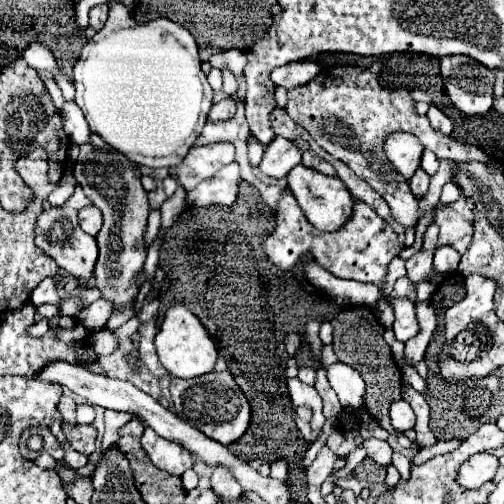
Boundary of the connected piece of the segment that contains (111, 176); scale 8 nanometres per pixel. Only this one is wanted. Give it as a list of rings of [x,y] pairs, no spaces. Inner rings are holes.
[[[80,144],[74,176],[90,202],[104,214],[104,226],[96,236],[100,250],[94,266],[96,286],[100,288],[102,298],[108,298],[114,304],[130,304],[138,294],[134,278],[144,268],[146,260],[142,236],[148,218],[148,196],[140,184],[140,176],[136,176],[136,164],[128,162],[128,158],[116,150],[100,150],[94,144]]]

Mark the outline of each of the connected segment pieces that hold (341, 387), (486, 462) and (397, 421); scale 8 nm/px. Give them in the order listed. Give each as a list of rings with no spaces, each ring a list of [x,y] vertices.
[[[336,362],[326,368],[326,376],[330,386],[338,394],[342,408],[348,412],[356,412],[364,398],[364,380],[360,372],[342,362]]]
[[[486,452],[474,454],[458,468],[456,482],[458,482],[458,486],[462,486],[466,490],[480,488],[482,484],[494,480],[496,468],[498,468],[498,458],[496,456],[486,454]]]
[[[398,400],[392,404],[390,408],[390,418],[392,418],[392,426],[400,432],[406,432],[410,428],[414,428],[416,424],[416,416],[414,416],[414,410],[410,408],[408,402],[404,400]]]

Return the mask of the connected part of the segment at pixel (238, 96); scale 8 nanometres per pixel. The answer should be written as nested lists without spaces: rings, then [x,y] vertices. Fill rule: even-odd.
[[[238,76],[238,90],[236,90],[236,94],[232,94],[226,100],[214,104],[212,110],[210,110],[208,120],[212,120],[212,122],[216,122],[216,120],[230,120],[236,114],[236,104],[240,104],[244,100],[244,96],[246,96],[246,82],[244,82],[244,76]]]

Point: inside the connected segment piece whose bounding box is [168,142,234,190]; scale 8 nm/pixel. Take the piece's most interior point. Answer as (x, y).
(203, 162)

